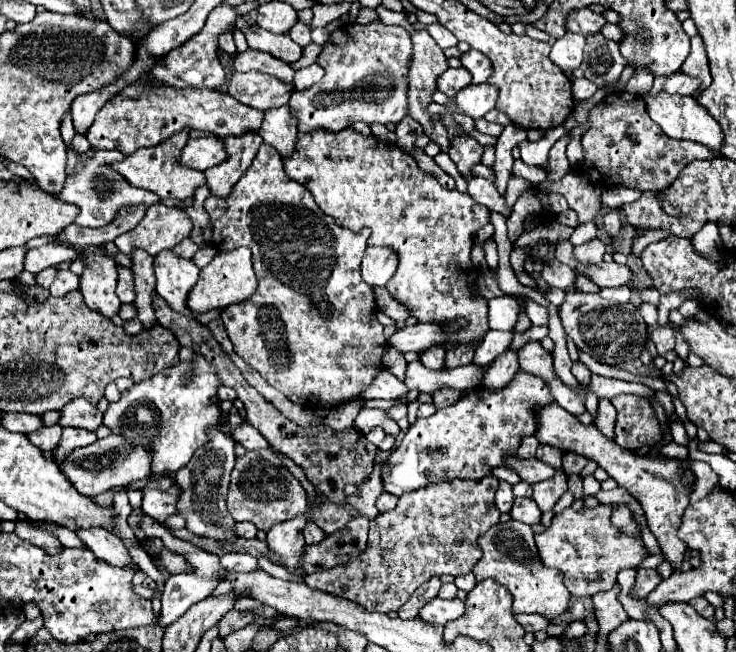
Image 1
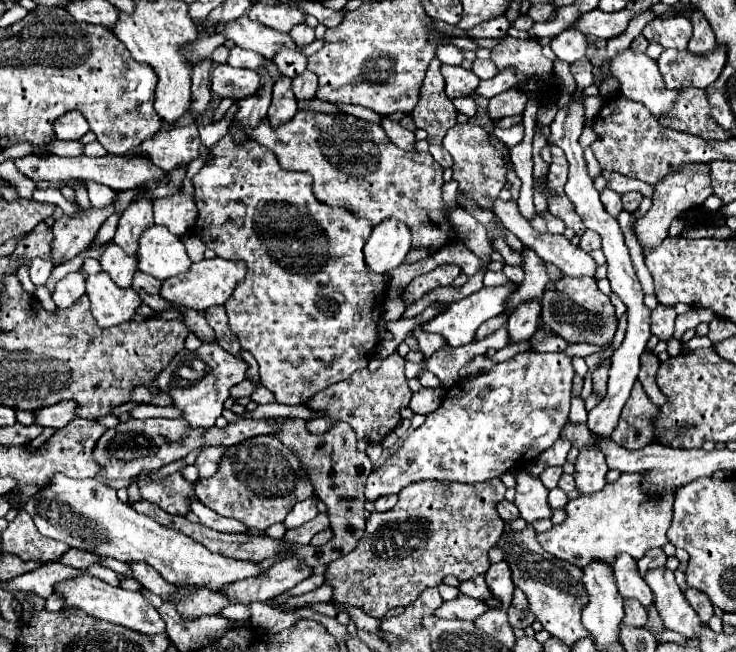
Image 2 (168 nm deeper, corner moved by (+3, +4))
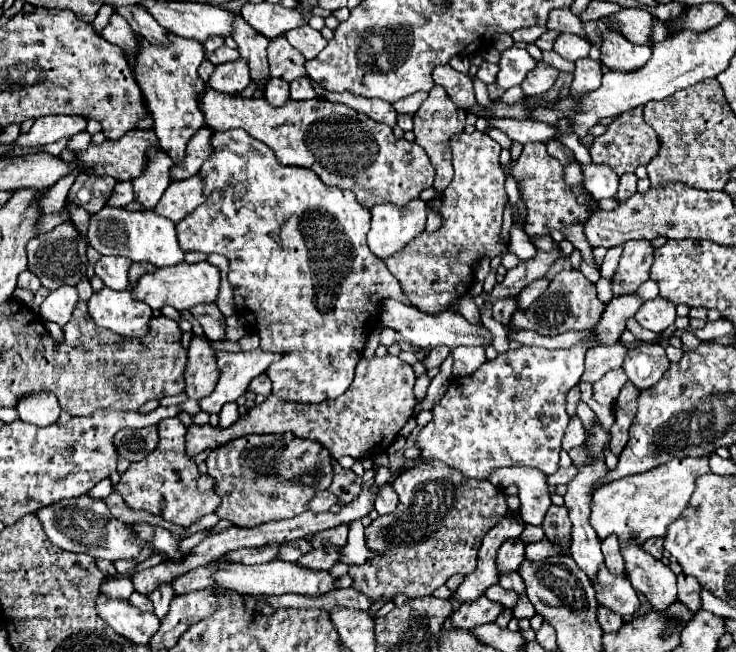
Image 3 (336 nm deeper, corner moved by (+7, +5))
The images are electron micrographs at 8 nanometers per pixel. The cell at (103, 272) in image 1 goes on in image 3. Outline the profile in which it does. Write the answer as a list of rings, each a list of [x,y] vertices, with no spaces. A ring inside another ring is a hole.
[[[102,288],[88,300],[88,310],[94,322],[102,328],[114,330],[124,338],[146,336],[148,322],[152,320],[152,310],[144,302],[136,302],[130,290],[110,290]]]

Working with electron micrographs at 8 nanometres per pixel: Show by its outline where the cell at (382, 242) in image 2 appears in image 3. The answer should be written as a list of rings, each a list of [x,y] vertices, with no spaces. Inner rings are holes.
[[[420,198],[406,204],[406,208],[382,204],[374,206],[370,212],[372,224],[368,232],[368,246],[378,258],[392,256],[424,232],[426,226],[426,202]]]

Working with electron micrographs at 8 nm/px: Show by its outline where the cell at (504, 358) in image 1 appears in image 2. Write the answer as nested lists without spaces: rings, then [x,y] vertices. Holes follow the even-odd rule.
[[[530,301],[530,303],[520,305],[508,319],[510,345],[520,343],[520,341],[528,341],[538,329],[538,317],[540,317],[540,303],[538,301]]]

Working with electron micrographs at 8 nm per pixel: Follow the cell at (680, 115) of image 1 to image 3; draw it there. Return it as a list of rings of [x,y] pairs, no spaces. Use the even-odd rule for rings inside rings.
[[[610,28],[602,32],[600,50],[602,50],[600,60],[604,62],[604,66],[608,66],[610,70],[620,70],[620,72],[638,70],[642,64],[646,64],[646,60],[652,54],[648,46],[630,44],[626,36],[622,36],[620,32],[610,32]]]

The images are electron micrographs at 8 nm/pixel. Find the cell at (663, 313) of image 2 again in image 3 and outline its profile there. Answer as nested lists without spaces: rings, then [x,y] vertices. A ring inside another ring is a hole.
[[[656,296],[654,300],[648,300],[636,314],[636,322],[652,332],[664,332],[670,324],[674,324],[676,320],[676,304]]]

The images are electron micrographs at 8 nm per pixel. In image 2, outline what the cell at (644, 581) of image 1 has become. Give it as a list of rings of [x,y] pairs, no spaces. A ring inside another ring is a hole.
[[[650,549],[640,561],[638,561],[638,571],[644,577],[650,569],[658,569],[666,565],[666,553],[662,549]]]

